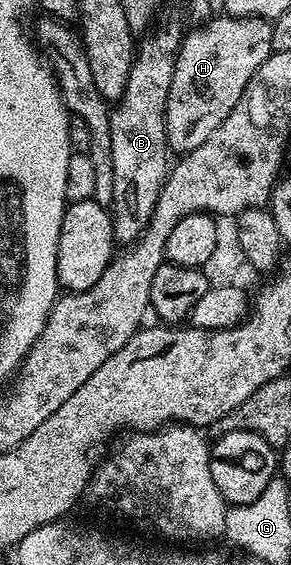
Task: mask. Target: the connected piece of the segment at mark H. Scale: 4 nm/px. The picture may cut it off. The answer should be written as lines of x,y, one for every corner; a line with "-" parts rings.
212,16
203,26
188,29
182,35
179,52
175,56
175,67
171,77
171,87
167,97
167,145
176,155
182,156
188,150
195,150
237,108
253,72
265,64
272,54
271,22
266,18
233,18

